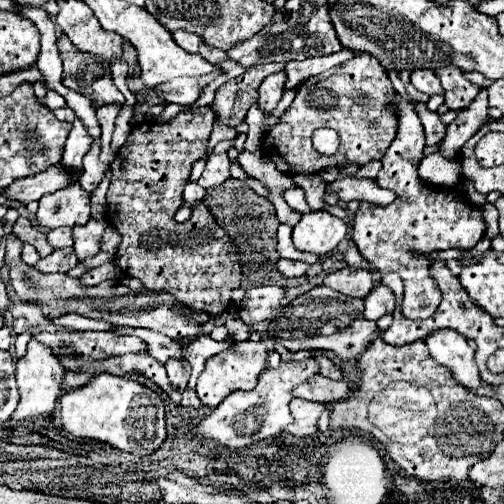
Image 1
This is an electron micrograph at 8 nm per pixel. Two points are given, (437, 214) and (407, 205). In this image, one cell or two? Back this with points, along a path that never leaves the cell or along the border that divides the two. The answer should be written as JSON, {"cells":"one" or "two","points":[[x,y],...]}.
{"cells":"one","points":[[429,213]]}

